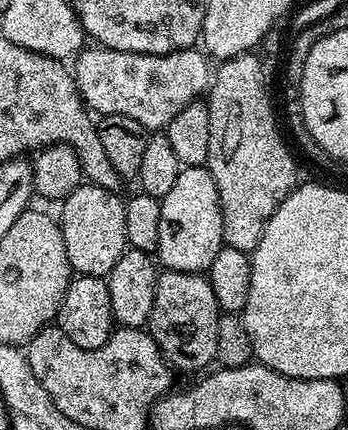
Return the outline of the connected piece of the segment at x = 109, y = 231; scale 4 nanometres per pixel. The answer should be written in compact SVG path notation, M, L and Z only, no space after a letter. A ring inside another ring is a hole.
M94 184L78 186L74 192L64 198L61 203L63 218L61 225L65 236L65 252L69 256L69 264L76 275L88 274L98 278L106 278L111 273L113 264L121 260L121 256L128 250L127 237L125 236L125 202L114 190L106 190Z

